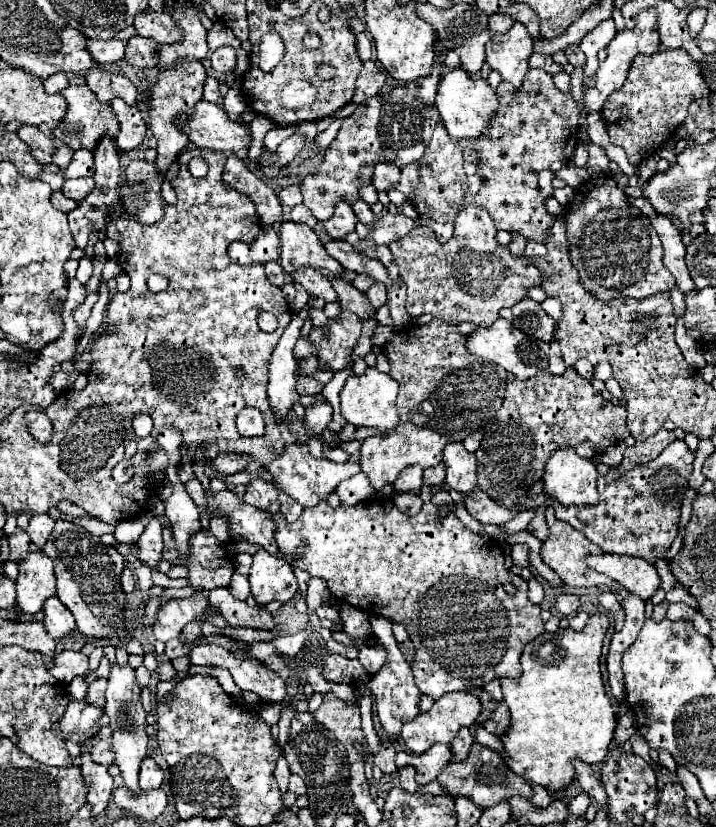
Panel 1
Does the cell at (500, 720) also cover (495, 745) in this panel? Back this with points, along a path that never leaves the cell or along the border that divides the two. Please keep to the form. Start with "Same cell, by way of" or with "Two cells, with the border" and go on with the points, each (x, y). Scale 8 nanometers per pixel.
Two cells, with the border (482, 724), (483, 727), (487, 729), (487, 732), (492, 733), (495, 736), (499, 736)

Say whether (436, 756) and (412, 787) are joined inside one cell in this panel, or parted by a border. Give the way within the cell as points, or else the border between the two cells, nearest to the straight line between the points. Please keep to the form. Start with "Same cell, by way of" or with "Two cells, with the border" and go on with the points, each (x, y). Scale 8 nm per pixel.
Two cells, with the border (399, 768), (413, 766), (416, 769), (416, 781), (420, 786)

